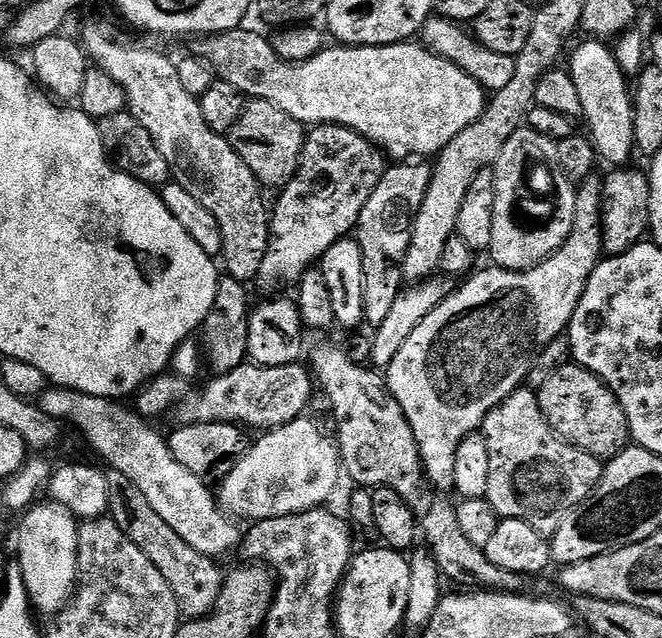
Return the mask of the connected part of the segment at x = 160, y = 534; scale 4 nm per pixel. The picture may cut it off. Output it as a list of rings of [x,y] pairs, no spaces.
[[[109,471],[106,477],[107,515],[120,527],[122,534],[126,534],[126,538],[130,538],[130,542],[134,542],[134,546],[138,546],[138,550],[142,550],[142,554],[146,554],[146,558],[150,558],[150,562],[158,566],[162,578],[166,578],[170,585],[170,590],[174,590],[174,598],[178,598],[181,617],[207,616],[212,611],[214,602],[218,602],[218,594],[224,585],[225,573],[220,572],[219,566],[216,565],[219,563],[211,556],[203,556],[192,546],[186,546],[186,542],[182,542],[182,538],[178,538],[178,534],[174,534],[174,530],[170,530],[166,522],[162,522],[154,506],[146,502],[142,490],[138,490],[138,486],[134,486],[134,482],[126,478],[126,474]]]

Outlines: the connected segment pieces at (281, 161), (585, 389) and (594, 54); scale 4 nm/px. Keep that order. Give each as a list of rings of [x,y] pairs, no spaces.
[[[252,98],[245,103],[242,118],[234,122],[227,138],[238,158],[242,158],[246,166],[250,166],[261,186],[265,189],[283,190],[292,181],[300,165],[305,135],[305,125],[290,118],[290,114],[282,114],[282,110],[278,110],[278,106],[270,102]]]
[[[566,362],[539,385],[540,410],[561,440],[581,448],[586,454],[611,458],[629,447],[628,423],[616,395],[590,370]]]
[[[588,38],[585,41],[573,52],[570,65],[568,65],[568,71],[571,78],[574,79],[574,86],[577,87],[578,94],[581,97],[582,118],[588,126],[586,130],[595,146],[597,157],[603,163],[606,161],[612,164],[611,167],[623,167],[631,161],[629,158],[631,155],[633,156],[635,151],[632,90],[628,78],[617,64],[613,49],[607,43],[595,38]]]

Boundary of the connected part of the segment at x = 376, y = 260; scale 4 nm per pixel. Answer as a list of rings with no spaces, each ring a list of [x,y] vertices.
[[[396,162],[385,167],[374,194],[370,194],[366,206],[356,223],[354,239],[362,250],[362,306],[364,307],[364,324],[375,330],[386,322],[398,294],[406,287],[404,279],[404,259],[410,246],[412,220],[426,198],[430,186],[432,164],[428,162]]]

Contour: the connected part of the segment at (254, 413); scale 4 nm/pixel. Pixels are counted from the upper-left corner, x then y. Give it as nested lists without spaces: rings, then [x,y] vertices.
[[[245,362],[238,370],[230,370],[230,374],[212,378],[205,388],[191,391],[175,407],[175,423],[180,426],[239,424],[259,430],[280,428],[305,415],[304,407],[312,396],[312,388],[314,390],[313,377],[303,363],[261,368],[258,364]]]

